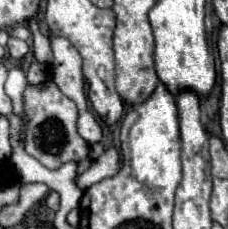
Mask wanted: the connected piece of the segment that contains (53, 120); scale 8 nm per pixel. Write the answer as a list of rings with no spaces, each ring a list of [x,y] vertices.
[[[47,79],[43,85],[27,85],[23,93],[23,115],[27,117],[23,147],[41,165],[45,165],[47,169],[59,169],[61,165],[75,161],[77,175],[91,167],[89,143],[77,133],[77,107],[69,97],[59,91],[59,87],[51,79]]]

